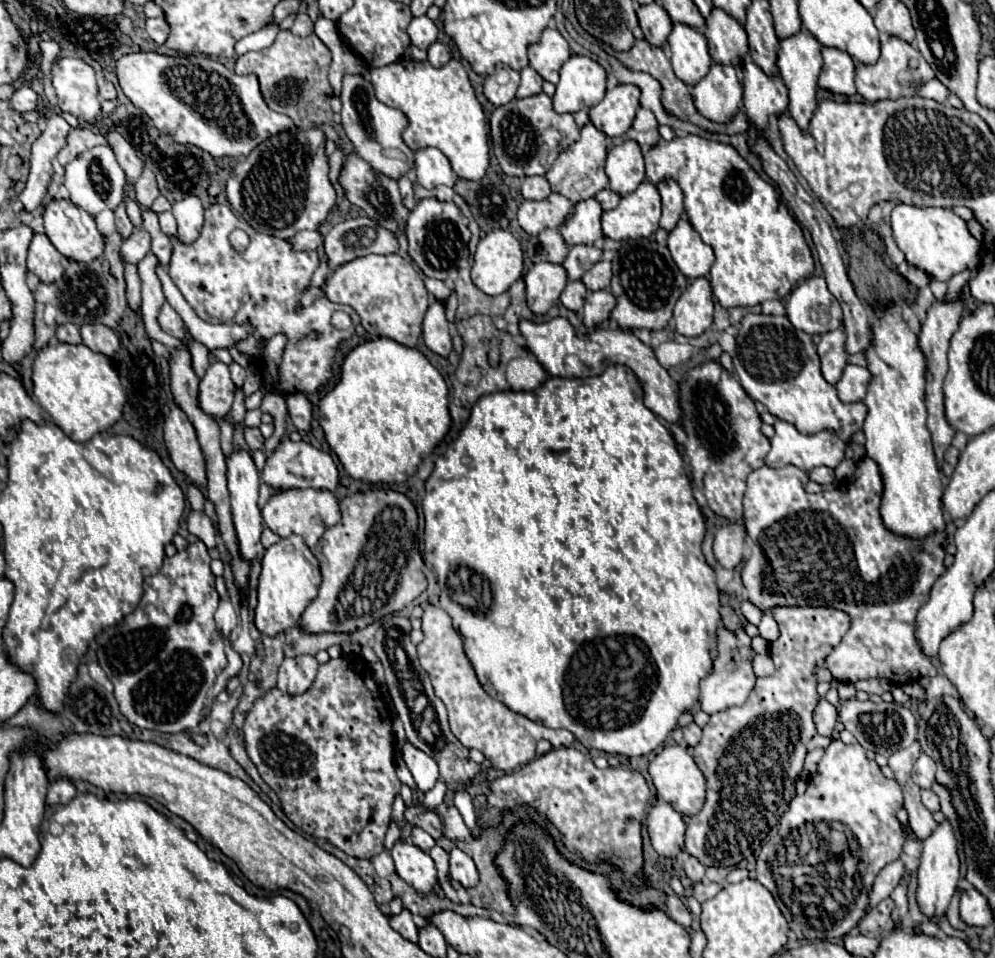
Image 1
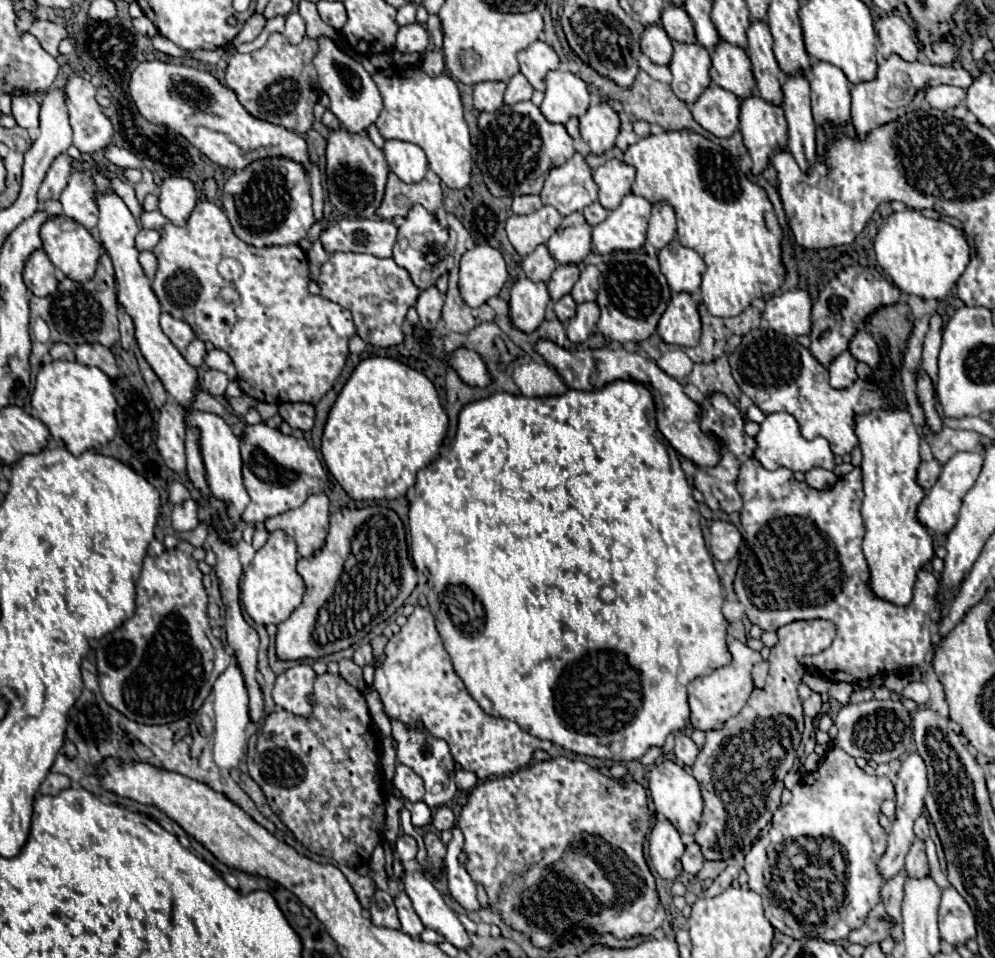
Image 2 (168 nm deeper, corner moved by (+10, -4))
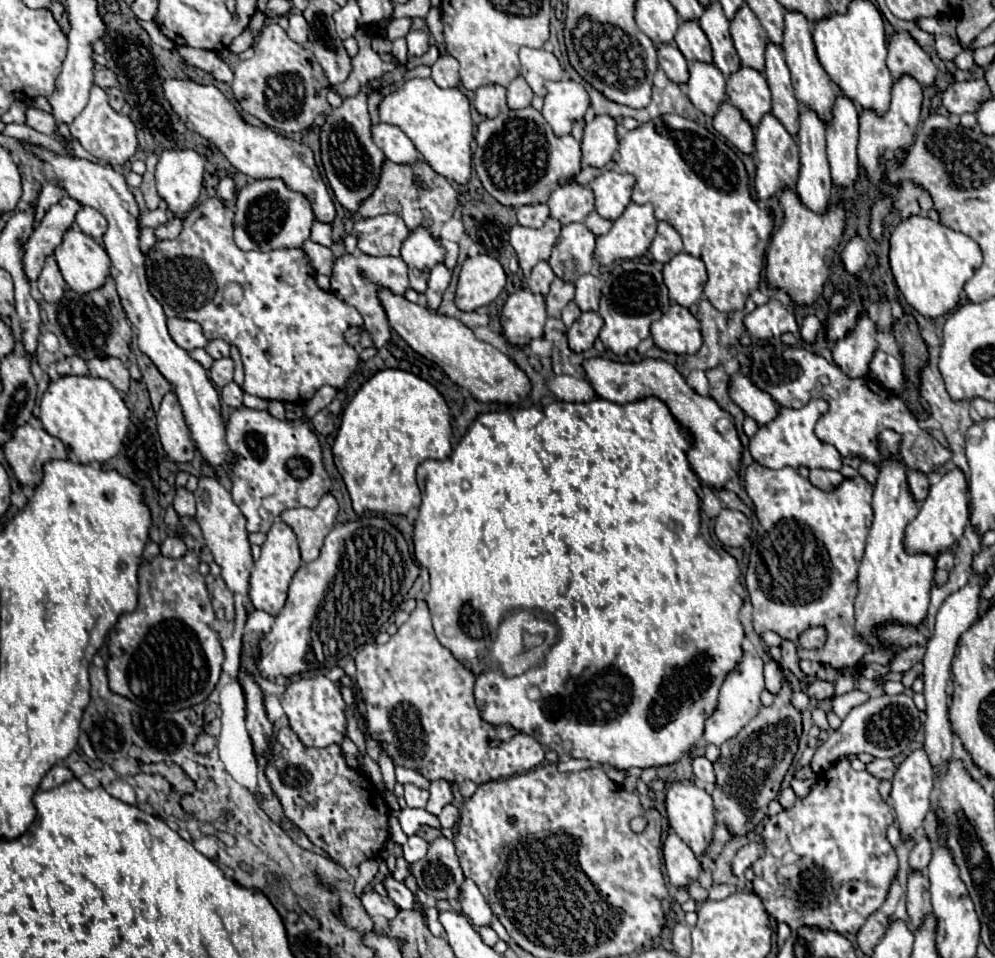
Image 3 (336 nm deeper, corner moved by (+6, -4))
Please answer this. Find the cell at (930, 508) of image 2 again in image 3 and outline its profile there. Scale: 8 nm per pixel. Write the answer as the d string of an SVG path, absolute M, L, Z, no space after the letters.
M952 470L934 484L920 506L918 516L906 526L904 544L910 554L930 554L936 556L944 550L950 550L964 534L964 526L968 524L968 498L966 498L966 480L962 470Z

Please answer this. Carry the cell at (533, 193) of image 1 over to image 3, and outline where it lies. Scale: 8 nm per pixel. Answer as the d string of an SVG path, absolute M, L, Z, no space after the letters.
M536 204L536 206L520 206L518 208L518 224L526 228L540 228L548 218L548 206Z

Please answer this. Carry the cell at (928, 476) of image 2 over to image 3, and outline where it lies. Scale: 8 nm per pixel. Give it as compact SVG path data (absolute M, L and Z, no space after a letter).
M910 472L908 474L908 488L910 488L912 496L914 496L914 502L916 504L922 502L928 496L928 488L930 488L928 476L922 474L922 472Z

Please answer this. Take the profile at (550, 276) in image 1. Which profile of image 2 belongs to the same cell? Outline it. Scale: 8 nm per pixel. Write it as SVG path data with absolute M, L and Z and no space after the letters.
M520 278L510 290L510 318L512 324L522 332L534 332L544 320L546 306L550 304L550 294L546 282L532 282L530 278Z

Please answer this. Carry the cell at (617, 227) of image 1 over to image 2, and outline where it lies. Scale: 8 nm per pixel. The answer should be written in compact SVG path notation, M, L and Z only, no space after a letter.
M626 194L610 216L592 228L592 244L600 254L612 250L638 250L646 242L652 204L636 194Z

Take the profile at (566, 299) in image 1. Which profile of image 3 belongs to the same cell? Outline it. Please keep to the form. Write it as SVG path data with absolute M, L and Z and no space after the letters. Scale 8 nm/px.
M570 302L570 304L562 310L562 322L566 324L566 328L570 328L570 324L572 324L574 320L578 320L580 314L582 314L580 308L578 308L574 302Z

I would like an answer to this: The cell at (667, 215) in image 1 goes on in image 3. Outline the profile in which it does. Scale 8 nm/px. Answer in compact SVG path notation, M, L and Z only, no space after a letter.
M658 222L658 234L656 234L652 248L650 248L650 254L654 256L654 260L660 264L666 264L668 260L672 260L680 252L682 252L680 234L670 224Z

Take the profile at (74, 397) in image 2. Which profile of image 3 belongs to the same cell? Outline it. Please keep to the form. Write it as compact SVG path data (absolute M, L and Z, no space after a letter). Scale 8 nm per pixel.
M64 376L52 382L44 392L40 400L40 422L50 436L64 442L80 464L104 464L114 458L122 446L130 424L130 410L108 380Z

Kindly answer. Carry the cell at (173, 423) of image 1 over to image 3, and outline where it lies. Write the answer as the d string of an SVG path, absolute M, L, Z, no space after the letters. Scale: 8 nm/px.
M170 390L164 396L156 420L158 420L158 436L166 454L176 462L190 462L196 454L196 444L190 438L190 430L174 390Z

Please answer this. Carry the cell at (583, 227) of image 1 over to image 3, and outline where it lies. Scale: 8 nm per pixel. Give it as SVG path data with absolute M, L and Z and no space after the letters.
M572 222L562 228L560 240L552 250L548 264L558 278L574 282L578 276L590 272L592 252L594 234L582 222Z

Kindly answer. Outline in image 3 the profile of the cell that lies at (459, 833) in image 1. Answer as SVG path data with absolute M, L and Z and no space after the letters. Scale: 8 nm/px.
M452 804L444 806L444 810L442 810L442 814L438 816L438 820L440 820L440 824L442 824L444 828L452 828L452 826L456 824L456 820L458 820L458 808L452 806Z

